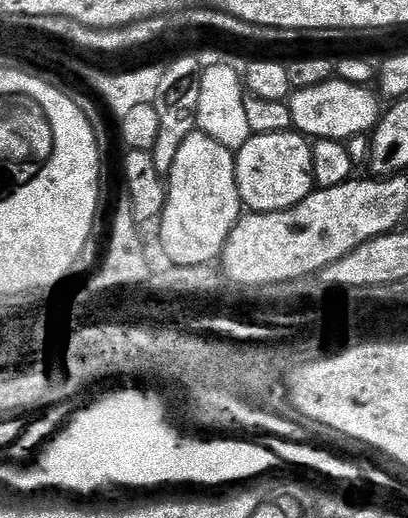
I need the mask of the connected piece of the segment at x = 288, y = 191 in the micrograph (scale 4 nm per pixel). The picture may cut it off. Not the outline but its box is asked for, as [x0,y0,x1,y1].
[235,131,314,213]

